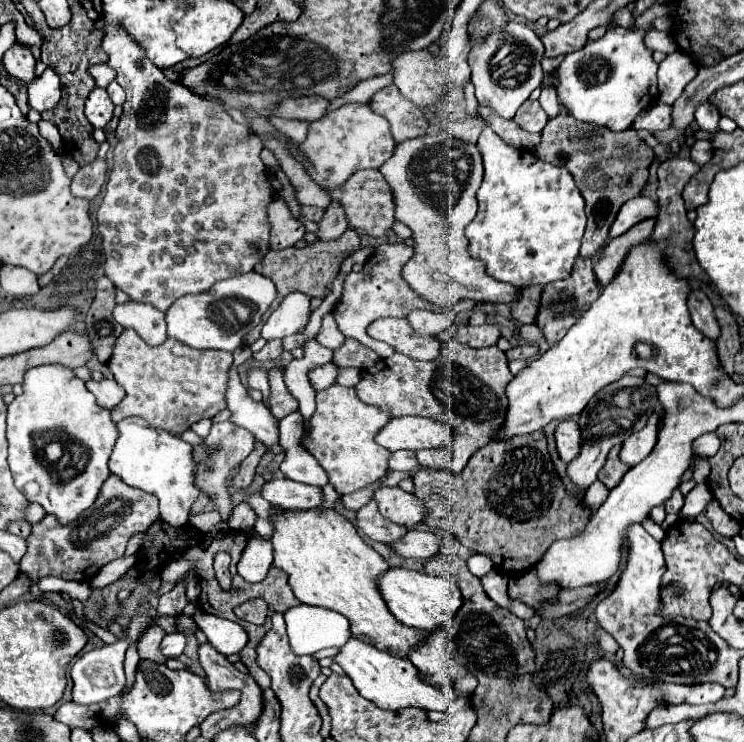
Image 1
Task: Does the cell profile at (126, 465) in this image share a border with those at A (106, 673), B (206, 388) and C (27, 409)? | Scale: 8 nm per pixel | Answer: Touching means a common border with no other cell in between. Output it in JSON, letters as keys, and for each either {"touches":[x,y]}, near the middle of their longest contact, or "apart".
{"A":"apart","B":{"touches":[149,424]},"C":{"touches":[113,447]}}

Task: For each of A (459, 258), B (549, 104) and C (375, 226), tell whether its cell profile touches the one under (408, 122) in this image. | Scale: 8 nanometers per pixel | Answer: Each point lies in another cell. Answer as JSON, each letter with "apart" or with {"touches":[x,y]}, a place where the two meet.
{"A":{"touches":[413,138]},"B":"apart","C":"apart"}

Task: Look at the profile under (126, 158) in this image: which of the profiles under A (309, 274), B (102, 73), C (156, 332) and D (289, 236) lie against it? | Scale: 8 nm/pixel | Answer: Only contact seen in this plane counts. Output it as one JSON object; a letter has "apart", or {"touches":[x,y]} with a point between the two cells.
{"A":{"touches":[261,259]},"B":{"touches":[112,69]},"C":{"touches":[150,303]},"D":{"touches":[269,221]}}

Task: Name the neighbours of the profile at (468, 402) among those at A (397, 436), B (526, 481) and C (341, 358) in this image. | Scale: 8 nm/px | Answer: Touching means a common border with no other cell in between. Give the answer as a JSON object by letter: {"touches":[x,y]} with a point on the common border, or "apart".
{"A":{"touches":[438,419]},"B":{"touches":[470,458]},"C":{"touches":[371,365]}}

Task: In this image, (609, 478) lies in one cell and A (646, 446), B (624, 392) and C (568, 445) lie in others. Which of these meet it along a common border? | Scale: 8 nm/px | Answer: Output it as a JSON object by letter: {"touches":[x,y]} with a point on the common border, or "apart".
{"A":{"touches":[622,459]},"B":{"touches":[605,460]},"C":"apart"}

